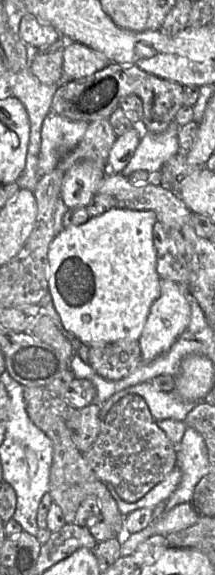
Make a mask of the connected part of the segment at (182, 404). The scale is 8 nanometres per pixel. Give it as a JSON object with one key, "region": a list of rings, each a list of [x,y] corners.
{"region":[[[144,382],[116,392],[101,404],[99,406],[101,419],[103,420],[112,406],[126,395],[142,397],[155,421],[165,419],[185,421],[187,414],[196,405],[182,399],[176,392],[162,392],[155,389],[149,382]]]}

